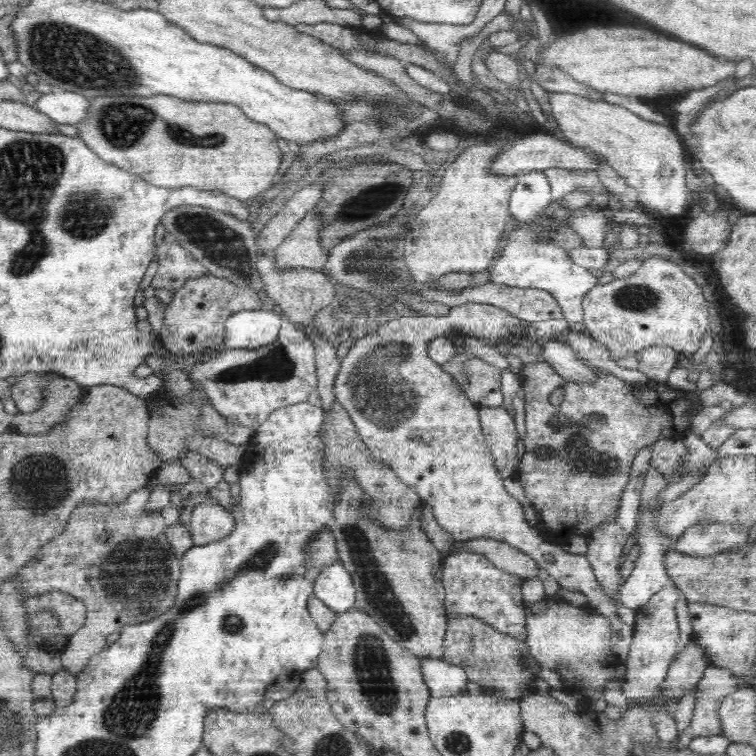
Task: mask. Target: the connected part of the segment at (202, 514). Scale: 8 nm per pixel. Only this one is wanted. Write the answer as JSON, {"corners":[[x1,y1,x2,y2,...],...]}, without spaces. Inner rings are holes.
{"corners":[[214,500,197,503,190,521,190,535,196,547,204,547,226,538,236,526,232,513]]}

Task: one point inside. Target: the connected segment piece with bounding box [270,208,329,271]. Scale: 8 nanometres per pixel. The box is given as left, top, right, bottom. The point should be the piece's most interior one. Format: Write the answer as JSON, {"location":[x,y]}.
{"location":[301,248]}

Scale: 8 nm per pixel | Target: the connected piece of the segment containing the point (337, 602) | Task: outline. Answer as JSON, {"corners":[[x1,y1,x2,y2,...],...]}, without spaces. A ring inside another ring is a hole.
{"corners":[[340,561,322,570,313,586,313,595,337,613,344,613,356,606,352,575]]}

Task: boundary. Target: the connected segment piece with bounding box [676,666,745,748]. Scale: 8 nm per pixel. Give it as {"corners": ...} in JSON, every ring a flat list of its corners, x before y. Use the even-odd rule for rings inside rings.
{"corners":[[708,666,697,684,691,723,679,733,677,746,686,748,696,736,720,735,722,727,717,710,723,698,739,686,745,686,744,678,738,678,726,669]]}

